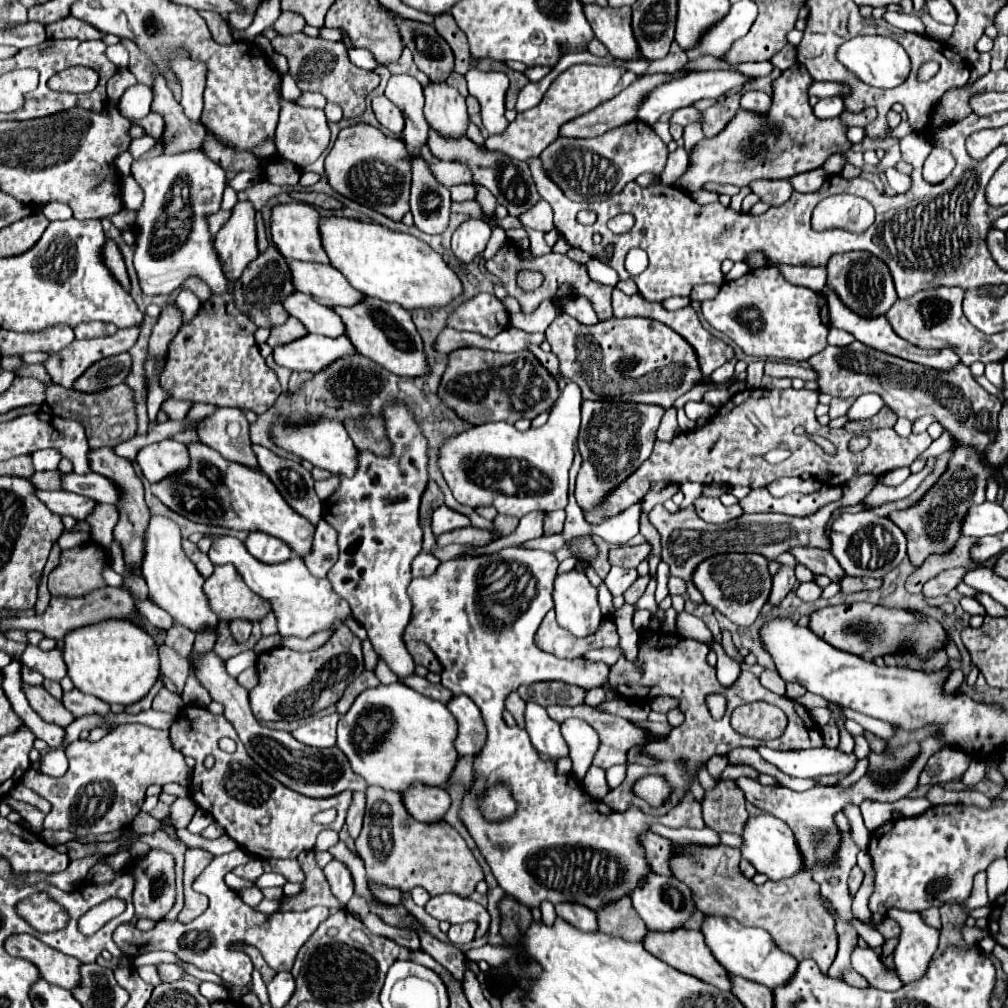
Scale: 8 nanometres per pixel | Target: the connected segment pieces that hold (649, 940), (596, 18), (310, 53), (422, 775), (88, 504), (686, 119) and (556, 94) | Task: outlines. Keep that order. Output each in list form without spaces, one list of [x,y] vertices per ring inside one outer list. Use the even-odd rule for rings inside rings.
[[[678,927],[678,929],[672,929],[672,931],[648,931],[646,933],[646,939],[642,941],[644,949],[648,953],[652,953],[654,957],[658,957],[660,961],[668,963],[670,967],[682,971],[682,973],[688,973],[688,975],[696,975],[698,979],[710,983],[710,985],[716,985],[718,989],[722,991],[730,991],[730,981],[728,981],[728,973],[726,969],[710,955],[710,949],[706,947],[704,939],[702,939],[702,933],[700,931],[694,931],[694,929],[686,929],[686,927]]]
[[[584,5],[584,15],[612,57],[624,61],[638,61],[638,45],[630,27],[630,7],[600,7]]]
[[[294,33],[288,37],[274,37],[270,43],[274,51],[288,57],[290,75],[294,77],[296,85],[302,91],[320,91],[326,97],[326,101],[338,103],[342,107],[346,119],[352,119],[364,113],[364,97],[366,93],[378,87],[380,77],[374,71],[364,71],[352,65],[342,41],[328,41],[322,37],[308,37],[304,33]],[[364,75],[372,75],[372,79],[366,79]]]
[[[390,683],[378,685],[374,689],[364,689],[356,697],[350,711],[338,721],[338,747],[348,757],[354,773],[362,775],[368,785],[378,785],[382,789],[402,793],[406,787],[410,787],[410,783],[416,781],[440,787],[450,779],[458,763],[458,753],[454,751],[454,733],[456,719],[444,703],[426,697],[406,687],[404,683]]]
[[[36,491],[38,499],[56,515],[72,515],[76,521],[82,521],[92,509],[92,499],[86,499],[68,491]]]
[[[682,107],[678,111],[672,113],[670,123],[678,123],[678,125],[686,125],[686,123],[694,123],[694,121],[702,121],[702,113],[696,107]]]
[[[572,65],[570,69],[566,69],[564,73],[560,73],[552,81],[544,99],[536,107],[518,113],[516,121],[512,121],[502,135],[490,135],[486,139],[488,149],[490,151],[502,151],[502,153],[506,153],[514,159],[520,159],[520,161],[526,161],[528,157],[540,155],[556,139],[560,127],[566,121],[570,121],[578,115],[584,115],[586,111],[592,111],[600,103],[616,97],[632,81],[636,81],[636,73],[626,71],[622,67],[614,67],[614,65],[606,65],[606,67],[602,67],[602,65]]]

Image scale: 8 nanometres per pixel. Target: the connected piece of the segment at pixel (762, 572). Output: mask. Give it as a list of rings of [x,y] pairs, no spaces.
[[[726,553],[706,559],[694,573],[694,585],[704,595],[704,601],[726,615],[732,623],[748,627],[760,615],[772,589],[772,577],[768,571],[768,559],[758,553]]]

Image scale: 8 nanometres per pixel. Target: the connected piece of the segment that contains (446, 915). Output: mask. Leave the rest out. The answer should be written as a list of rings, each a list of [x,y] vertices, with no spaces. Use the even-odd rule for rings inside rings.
[[[442,893],[438,897],[432,897],[424,905],[424,909],[434,919],[448,921],[452,925],[474,921],[478,925],[475,939],[486,935],[486,931],[490,927],[490,915],[488,915],[486,907],[482,907],[480,903],[476,903],[468,897],[460,897],[460,895],[454,895],[454,893]]]

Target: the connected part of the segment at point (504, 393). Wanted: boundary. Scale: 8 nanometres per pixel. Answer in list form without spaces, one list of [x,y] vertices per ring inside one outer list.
[[[464,347],[456,349],[448,355],[448,367],[442,375],[442,383],[438,387],[438,397],[440,401],[450,407],[460,419],[466,419],[470,425],[484,425],[488,421],[506,421],[506,423],[516,423],[518,419],[534,419],[548,407],[556,403],[560,395],[558,383],[546,375],[546,369],[530,355],[528,351],[518,351],[518,353],[496,353],[496,351],[486,351],[486,349],[476,349],[476,347]]]

